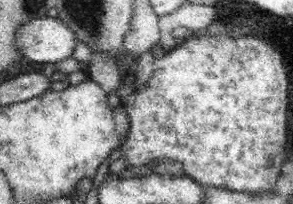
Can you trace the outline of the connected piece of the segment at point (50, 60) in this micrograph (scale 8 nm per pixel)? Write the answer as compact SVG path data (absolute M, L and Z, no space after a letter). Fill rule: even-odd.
M37 18L20 27L16 34L16 49L20 56L32 62L56 65L72 58L75 40L71 28L66 27L60 19Z

